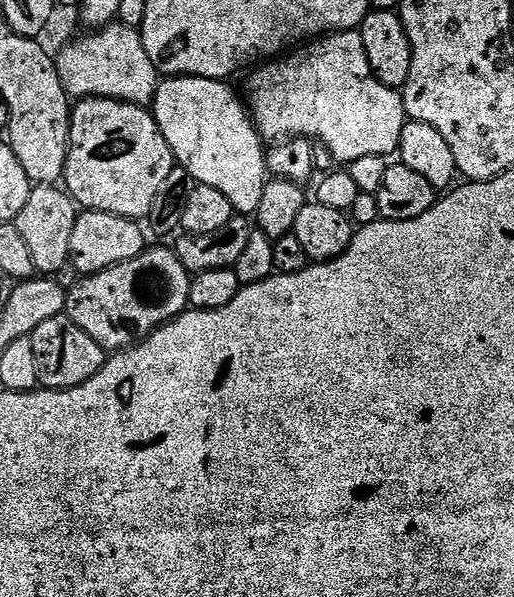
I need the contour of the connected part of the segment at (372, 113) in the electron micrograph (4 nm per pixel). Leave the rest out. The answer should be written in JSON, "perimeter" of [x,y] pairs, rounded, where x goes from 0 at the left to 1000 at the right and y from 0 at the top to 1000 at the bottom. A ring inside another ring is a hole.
{"perimeter":[[[698,49],[665,50],[601,69],[558,94],[539,95],[498,116],[488,119],[479,176],[498,208],[498,219],[516,240],[605,231],[609,240],[625,246],[630,243],[661,275],[683,275],[689,268],[704,268],[704,261],[763,261],[776,253],[790,203],[786,168],[778,151],[763,151],[728,127]]]}

